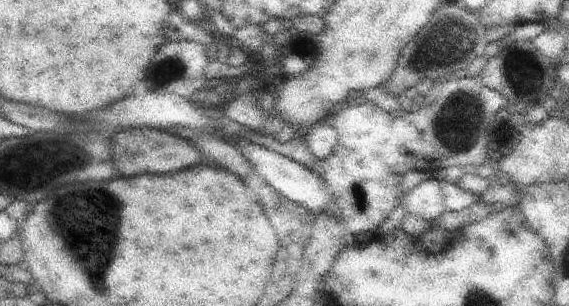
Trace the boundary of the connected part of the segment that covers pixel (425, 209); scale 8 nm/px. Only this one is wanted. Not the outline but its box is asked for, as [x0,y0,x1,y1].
[402,177,447,221]

